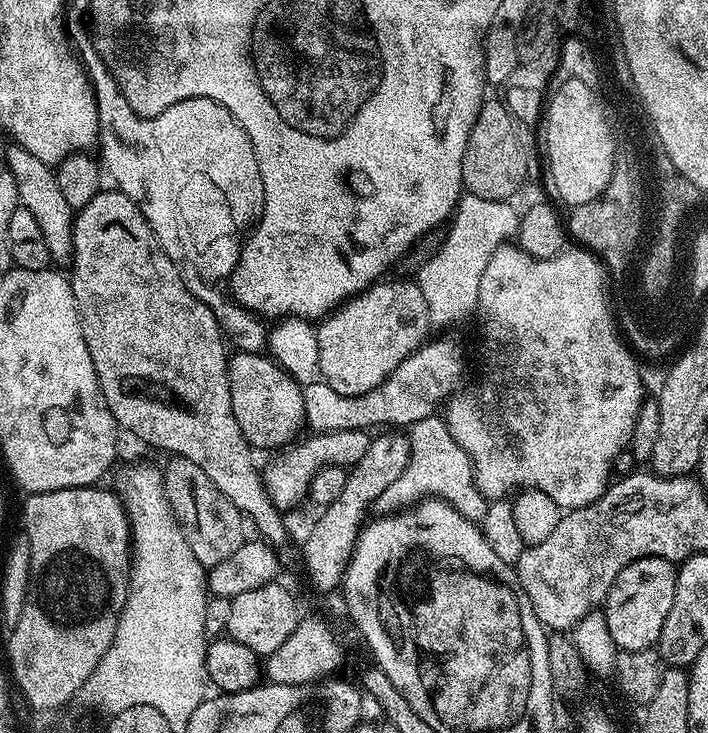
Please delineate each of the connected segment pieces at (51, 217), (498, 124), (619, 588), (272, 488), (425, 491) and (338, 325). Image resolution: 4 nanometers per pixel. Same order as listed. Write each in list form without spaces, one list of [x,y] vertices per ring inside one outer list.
[[[15,142],[8,144],[4,154],[6,158],[4,162],[15,180],[17,201],[21,207],[30,210],[30,214],[35,216],[53,261],[58,264],[59,262],[67,263],[71,259],[73,250],[75,211],[59,191],[53,167],[42,162],[40,158],[35,158],[34,154],[30,154],[20,144]]]
[[[488,98],[481,103],[462,158],[462,188],[467,195],[505,202],[513,199],[511,196],[519,190],[528,172],[528,160],[524,157],[519,135],[503,99]]]
[[[642,556],[630,562],[630,566],[623,568],[618,578],[614,578],[602,611],[619,651],[644,652],[659,645],[666,614],[670,614],[670,606],[674,606],[677,571],[673,561],[657,556]]]
[[[362,428],[337,430],[336,432],[318,432],[309,435],[309,437],[309,440],[304,440],[301,444],[293,443],[291,447],[284,450],[289,450],[289,452],[281,451],[279,453],[281,456],[277,460],[270,461],[266,466],[263,465],[262,481],[264,489],[278,509],[289,510],[288,508],[294,507],[295,504],[305,503],[310,478],[314,478],[314,474],[318,470],[331,464],[341,466],[356,464],[358,458],[362,458],[362,454],[366,454],[366,446],[370,439],[369,433]]]
[[[439,415],[427,416],[411,425],[407,437],[410,442],[408,465],[394,482],[390,482],[390,486],[386,486],[386,490],[382,490],[382,494],[378,494],[375,511],[391,514],[411,508],[425,498],[435,498],[457,508],[467,520],[487,520],[490,501],[482,494],[482,490],[478,490],[472,460],[466,450],[462,450],[462,446],[454,442],[448,423]]]
[[[411,279],[387,280],[345,300],[315,325],[323,381],[338,394],[361,396],[374,390],[429,335],[428,307],[420,285]]]

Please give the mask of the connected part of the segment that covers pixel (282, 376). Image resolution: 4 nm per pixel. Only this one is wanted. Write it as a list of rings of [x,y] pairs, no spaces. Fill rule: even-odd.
[[[233,351],[228,356],[228,385],[230,406],[234,410],[234,418],[238,418],[238,430],[242,430],[253,449],[279,449],[293,439],[291,436],[300,426],[305,425],[301,384],[267,355]]]

